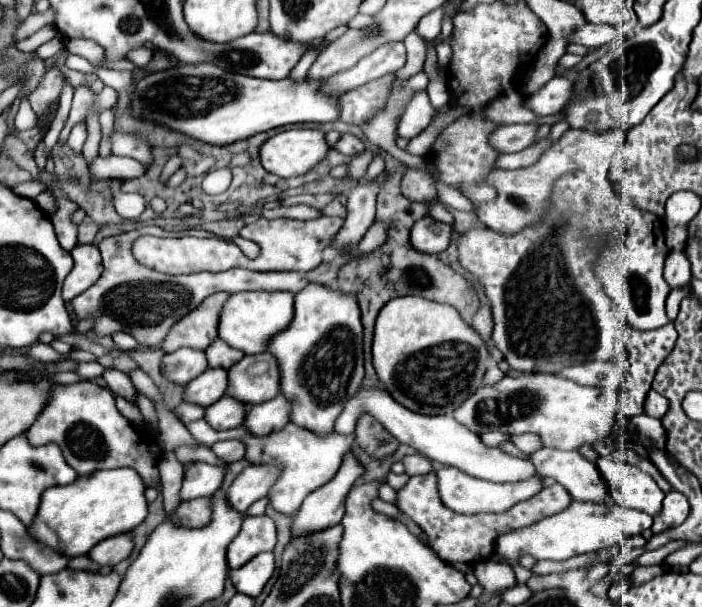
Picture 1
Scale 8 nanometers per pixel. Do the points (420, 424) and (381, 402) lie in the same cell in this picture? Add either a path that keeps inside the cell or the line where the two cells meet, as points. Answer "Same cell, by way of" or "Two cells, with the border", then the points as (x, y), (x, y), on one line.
Same cell, by way of (401, 418)

